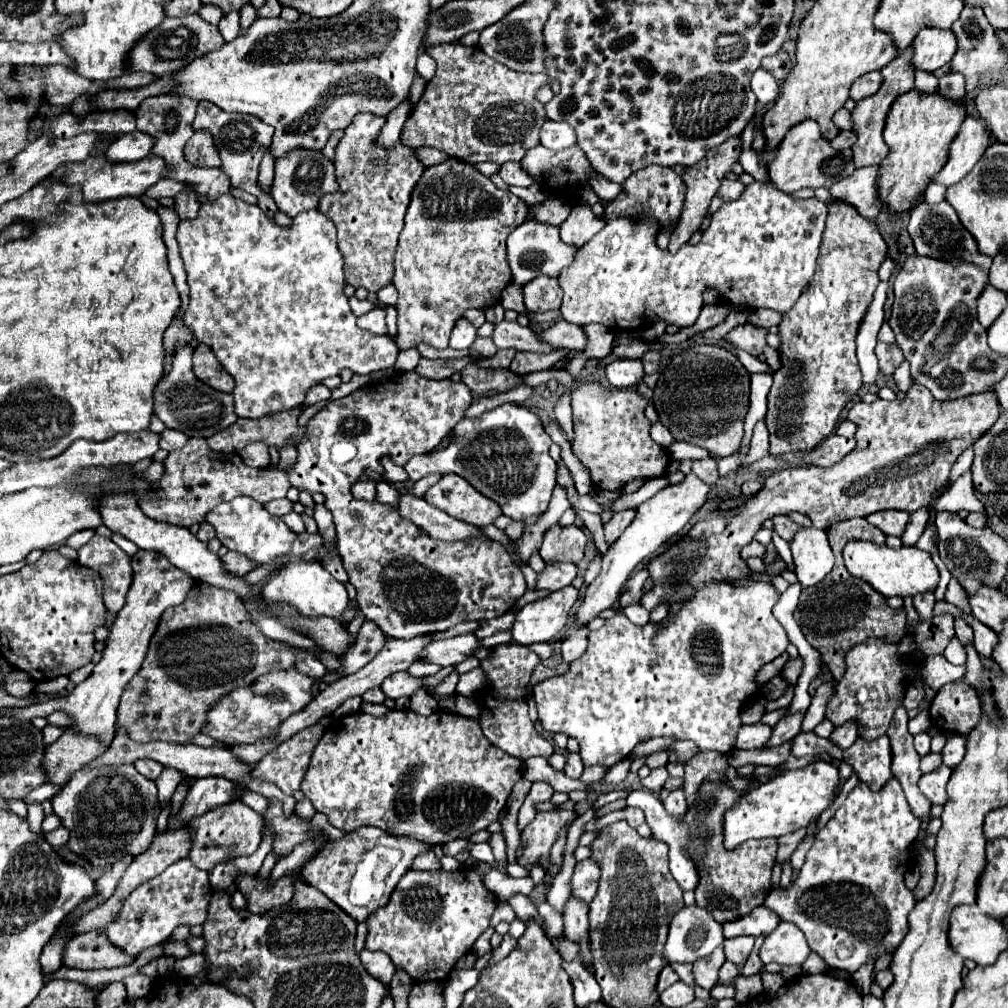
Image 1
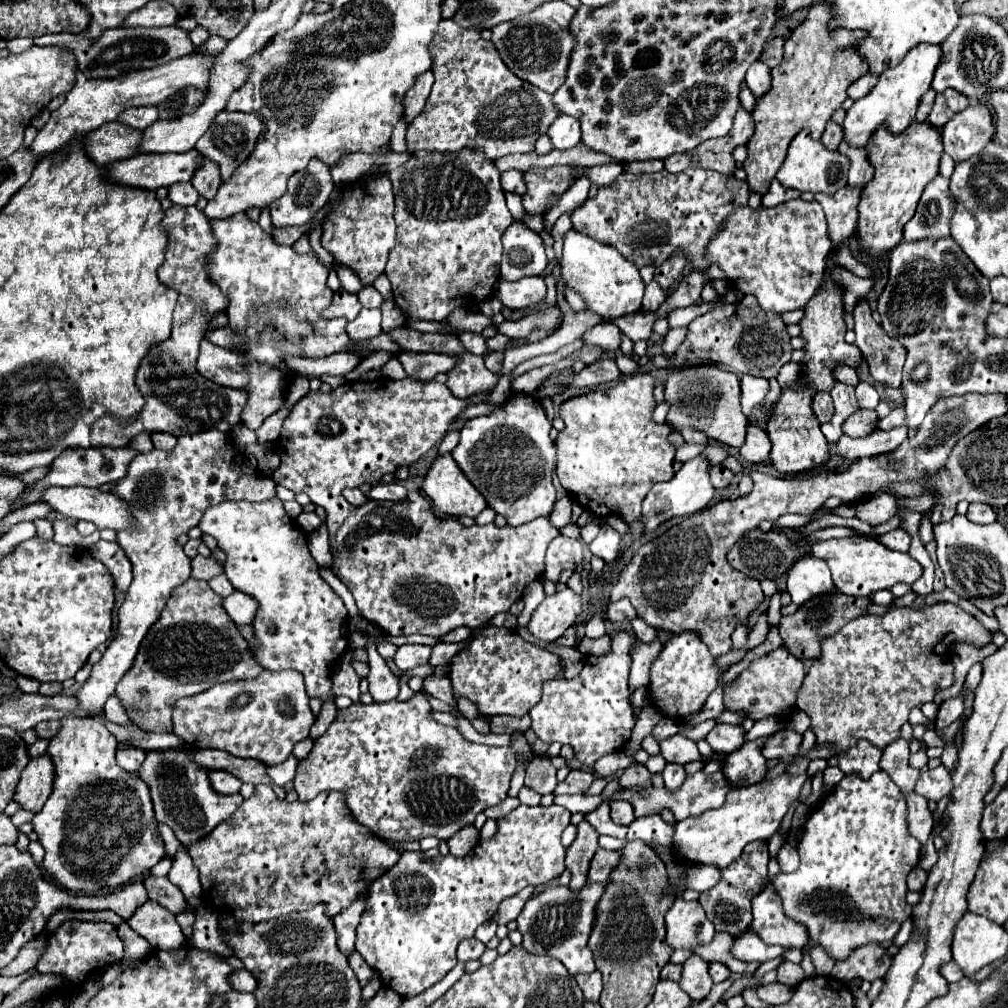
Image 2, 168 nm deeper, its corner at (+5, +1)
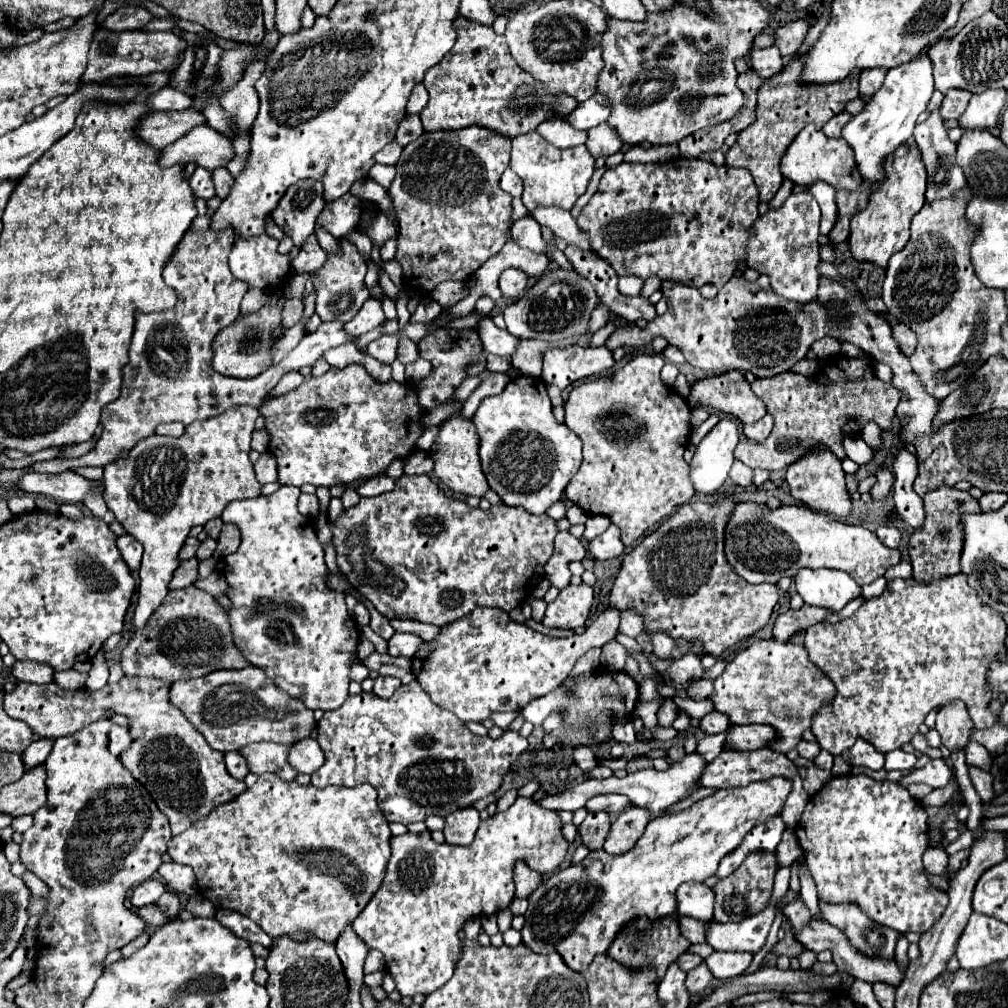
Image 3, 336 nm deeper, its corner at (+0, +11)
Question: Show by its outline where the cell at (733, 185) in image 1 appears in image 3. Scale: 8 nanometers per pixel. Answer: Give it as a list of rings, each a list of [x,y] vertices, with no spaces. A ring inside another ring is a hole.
[[[673,159],[649,165],[623,161],[603,173],[597,193],[583,207],[577,223],[581,229],[585,229],[585,233],[589,233],[593,251],[607,259],[617,275],[621,275],[621,269],[633,269],[633,273],[637,273],[641,279],[657,275],[661,281],[673,279],[693,287],[711,283],[719,289],[733,277],[737,261],[745,259],[745,237],[749,225],[753,225],[753,221],[759,217],[757,205],[759,193],[747,169],[727,165],[719,167],[703,159]],[[647,179],[651,181],[649,185],[645,183]],[[645,191],[651,191],[653,195],[645,199]]]

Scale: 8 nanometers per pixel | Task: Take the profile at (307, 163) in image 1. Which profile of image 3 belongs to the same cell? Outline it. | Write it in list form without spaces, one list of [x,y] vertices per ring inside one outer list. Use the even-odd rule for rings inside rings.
[[[301,179],[285,191],[285,197],[279,201],[271,217],[285,235],[293,239],[295,247],[301,247],[313,233],[315,219],[323,207],[323,183],[317,179]]]

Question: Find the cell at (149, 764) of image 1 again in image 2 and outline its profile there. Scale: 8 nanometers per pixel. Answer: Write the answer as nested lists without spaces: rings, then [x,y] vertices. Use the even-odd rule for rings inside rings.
[[[118,747],[116,749],[116,761],[124,771],[138,771],[144,757],[146,757],[146,753],[140,749],[132,749],[132,747]]]

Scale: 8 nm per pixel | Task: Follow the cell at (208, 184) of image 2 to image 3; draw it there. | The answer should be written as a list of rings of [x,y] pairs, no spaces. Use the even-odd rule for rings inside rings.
[[[221,167],[215,169],[215,171],[213,171],[213,185],[215,185],[217,197],[225,199],[227,193],[229,193],[229,189],[231,189],[231,185],[233,185],[233,177],[231,177],[231,173],[229,173],[227,169],[221,169]]]

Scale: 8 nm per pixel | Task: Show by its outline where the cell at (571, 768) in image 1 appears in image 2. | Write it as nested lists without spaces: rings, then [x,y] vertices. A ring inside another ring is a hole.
[[[572,769],[570,775],[564,779],[564,783],[558,783],[554,795],[568,795],[568,793],[584,793],[592,785],[594,775],[590,771]]]

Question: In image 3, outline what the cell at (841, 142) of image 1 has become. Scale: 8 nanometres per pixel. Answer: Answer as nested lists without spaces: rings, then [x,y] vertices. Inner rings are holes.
[[[847,111],[837,113],[837,115],[831,117],[831,119],[827,121],[827,125],[823,127],[825,135],[827,135],[827,137],[841,137],[841,129],[843,129],[843,125],[845,125],[847,121],[849,121],[849,113],[847,113]]]

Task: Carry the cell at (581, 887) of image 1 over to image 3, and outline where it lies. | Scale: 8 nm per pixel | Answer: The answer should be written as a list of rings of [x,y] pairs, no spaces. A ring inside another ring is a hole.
[[[629,807],[625,813],[617,815],[615,821],[611,823],[611,831],[605,839],[603,849],[611,855],[623,855],[623,853],[631,851],[635,847],[637,839],[641,837],[641,833],[645,831],[649,819],[651,819],[651,815],[647,813],[647,809]]]

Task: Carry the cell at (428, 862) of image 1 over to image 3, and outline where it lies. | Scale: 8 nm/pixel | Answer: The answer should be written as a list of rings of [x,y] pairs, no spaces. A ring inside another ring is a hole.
[[[263,773],[259,777],[259,781],[253,787],[249,787],[245,793],[241,793],[237,799],[221,805],[219,809],[209,813],[209,817],[197,821],[197,825],[193,825],[193,827],[189,827],[185,833],[175,835],[169,841],[167,853],[171,855],[171,859],[175,863],[189,865],[195,871],[195,877],[197,877],[203,897],[207,897],[215,907],[233,909],[233,911],[239,911],[239,913],[251,917],[267,935],[271,935],[271,937],[287,935],[293,939],[305,939],[311,933],[325,941],[335,941],[337,933],[341,933],[341,929],[345,925],[353,923],[353,917],[357,917],[357,913],[361,913],[361,909],[369,903],[373,893],[379,889],[379,885],[385,877],[387,861],[391,857],[391,829],[389,829],[389,823],[385,821],[383,813],[377,809],[377,793],[371,785],[317,789],[313,785],[305,785],[305,787],[297,785],[295,781],[287,783],[287,781],[279,779],[275,773]]]

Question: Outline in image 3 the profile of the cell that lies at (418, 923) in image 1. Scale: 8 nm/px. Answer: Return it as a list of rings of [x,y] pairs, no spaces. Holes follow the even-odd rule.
[[[517,797],[507,811],[481,821],[471,845],[439,845],[427,831],[421,835],[405,833],[401,837],[391,837],[387,875],[373,899],[353,921],[353,929],[371,949],[383,953],[385,969],[391,973],[397,991],[403,997],[415,997],[417,993],[429,995],[451,979],[457,961],[461,959],[461,939],[457,933],[467,919],[493,915],[509,907],[513,899],[513,867],[517,861],[523,861],[543,877],[549,877],[561,867],[569,849],[569,841],[563,837],[561,827],[563,821],[557,811],[541,807],[533,797]]]

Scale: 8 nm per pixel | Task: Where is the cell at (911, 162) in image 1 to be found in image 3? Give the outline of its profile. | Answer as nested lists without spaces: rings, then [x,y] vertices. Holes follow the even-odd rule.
[[[909,143],[899,145],[889,157],[885,157],[883,171],[885,177],[869,197],[867,207],[851,217],[849,247],[855,259],[887,267],[889,257],[901,251],[901,247],[905,247],[905,243],[909,241],[909,223],[913,215],[925,205],[927,171],[919,147]]]

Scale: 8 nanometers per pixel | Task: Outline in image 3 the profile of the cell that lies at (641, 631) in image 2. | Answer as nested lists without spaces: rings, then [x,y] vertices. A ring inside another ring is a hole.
[[[655,631],[651,633],[651,643],[653,643],[653,653],[657,657],[673,657],[673,647],[675,647],[675,641],[667,635],[667,633],[661,633],[661,631]]]

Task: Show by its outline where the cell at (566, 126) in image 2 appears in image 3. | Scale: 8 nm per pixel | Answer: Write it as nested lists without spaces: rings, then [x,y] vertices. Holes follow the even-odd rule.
[[[593,95],[591,99],[583,101],[577,105],[577,109],[573,113],[567,115],[567,123],[573,127],[573,129],[591,129],[599,123],[603,123],[609,115],[609,107],[607,107],[607,101],[605,97],[601,95]]]

